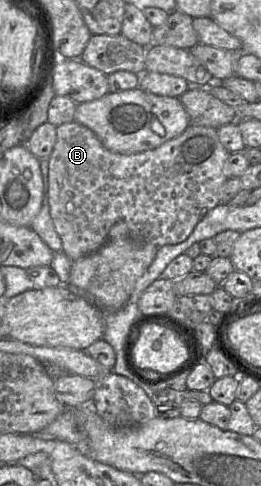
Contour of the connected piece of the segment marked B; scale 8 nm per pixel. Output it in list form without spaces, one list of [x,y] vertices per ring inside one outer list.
[[[76,121],[57,126],[56,142],[48,158],[48,202],[55,230],[62,242],[62,252],[71,261],[75,261],[97,251],[107,241],[110,228],[118,221],[124,221],[138,239],[150,242],[158,248],[181,243],[192,233],[197,223],[220,203],[219,189],[227,180],[224,164],[229,155],[230,153],[219,140],[217,129],[213,127],[190,124],[182,134],[166,141],[157,148],[139,153],[121,154],[105,148],[92,130]]]

